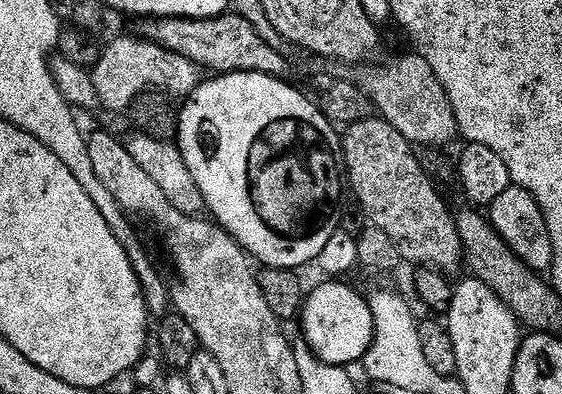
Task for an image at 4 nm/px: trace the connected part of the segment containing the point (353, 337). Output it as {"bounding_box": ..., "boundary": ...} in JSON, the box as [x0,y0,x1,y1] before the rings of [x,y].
{"bounding_box":[299,279,373,367],"boundary":[[[325,279],[322,285],[317,285],[305,298],[305,308],[299,314],[301,321],[300,332],[311,351],[322,360],[323,363],[353,367],[353,364],[364,362],[367,351],[373,345],[373,316],[368,300],[360,297],[349,285],[344,285],[341,279]]]}

